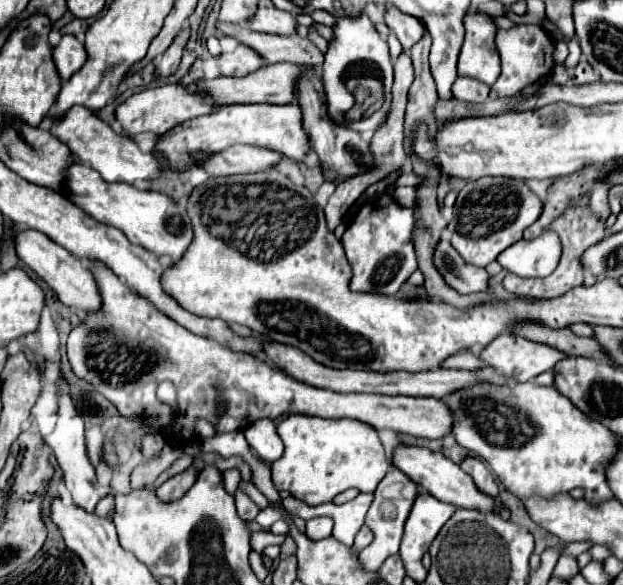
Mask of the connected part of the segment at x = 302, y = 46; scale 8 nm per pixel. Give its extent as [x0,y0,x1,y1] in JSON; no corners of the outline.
[218,22,324,68]

